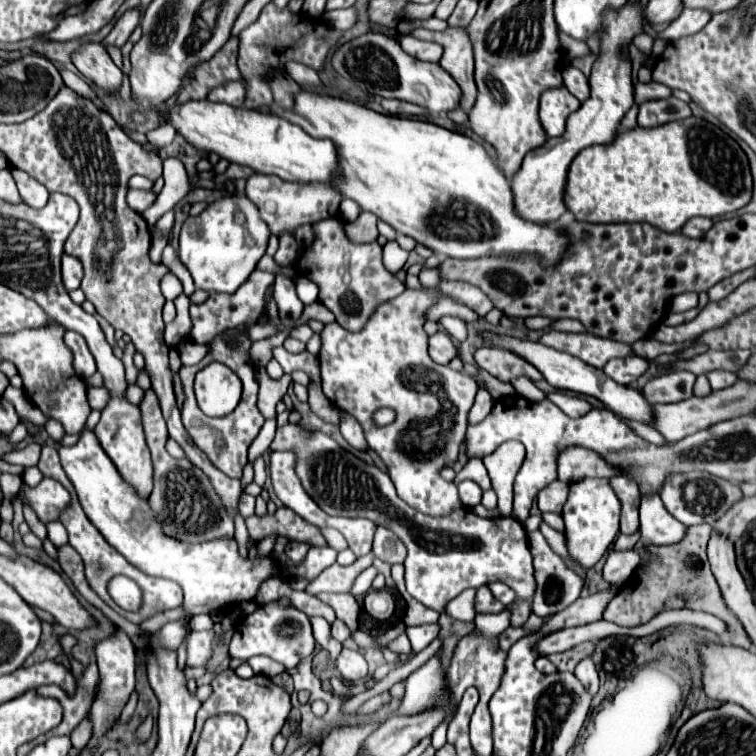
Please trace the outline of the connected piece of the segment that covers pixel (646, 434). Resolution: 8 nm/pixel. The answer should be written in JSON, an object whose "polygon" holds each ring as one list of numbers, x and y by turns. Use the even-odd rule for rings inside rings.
{"polygon":[[624,420,624,422,644,440,655,444,657,446,663,446,667,444,667,440,653,427,635,422,632,420]]}

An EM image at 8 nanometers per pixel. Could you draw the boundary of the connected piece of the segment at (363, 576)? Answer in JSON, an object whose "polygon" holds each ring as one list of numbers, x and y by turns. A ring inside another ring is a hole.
{"polygon":[[369,566,367,570,363,570,363,572,357,576,357,580,355,580,353,588,351,588,351,594,353,594,353,596,363,596,363,594,367,594,369,588,371,588,373,578,375,578,377,574,379,574,379,570,377,570,375,566]]}

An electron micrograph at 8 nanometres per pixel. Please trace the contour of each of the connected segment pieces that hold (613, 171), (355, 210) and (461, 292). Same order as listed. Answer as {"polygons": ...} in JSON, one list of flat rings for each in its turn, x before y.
{"polygons":[[[689,116,659,128,623,130,611,144,597,144,583,150,571,164,567,182,567,208,581,220,591,224,647,222,663,232,679,232,695,216,721,218,747,206,753,194,753,176,749,160,741,146,721,128,703,118]],[[343,198,339,210,341,210,341,218,345,222,353,222,359,216,359,212,361,212,359,204,355,204,355,200,351,200,351,198]],[[441,280,439,288,443,294,453,296,459,302,463,302,465,306,469,306,471,310,475,310,479,316,485,316,489,310,495,308,491,298,479,286,473,286,473,284,461,282,461,280]]]}

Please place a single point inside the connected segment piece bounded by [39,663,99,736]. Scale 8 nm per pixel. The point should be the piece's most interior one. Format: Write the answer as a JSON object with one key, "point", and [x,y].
{"point":[76,705]}

